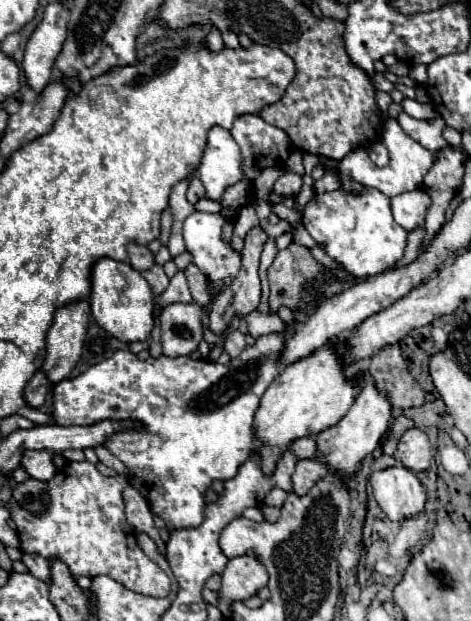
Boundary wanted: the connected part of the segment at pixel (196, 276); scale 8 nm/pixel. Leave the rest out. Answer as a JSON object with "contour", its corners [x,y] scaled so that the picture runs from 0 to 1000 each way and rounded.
{"contour":[[[399,425],[391,441],[395,441],[395,451],[403,457],[403,470],[408,470],[412,483],[420,486],[420,493],[429,493],[437,499],[442,496],[442,473],[437,473],[442,451],[437,451],[437,444],[412,425]]]}

